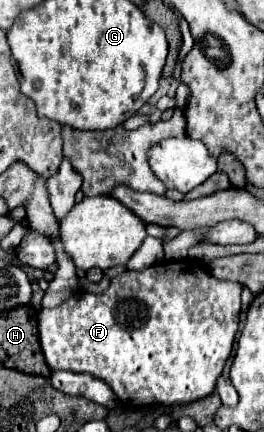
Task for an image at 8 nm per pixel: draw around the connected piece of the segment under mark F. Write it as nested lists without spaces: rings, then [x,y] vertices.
[[[155,264],[151,268],[145,268],[141,272],[123,272],[115,278],[111,278],[111,284],[105,292],[101,294],[91,294],[91,292],[75,292],[71,298],[67,298],[61,306],[57,308],[43,308],[39,312],[39,340],[41,340],[41,348],[45,354],[45,360],[49,364],[49,368],[53,370],[71,370],[71,372],[87,372],[93,374],[101,380],[105,380],[113,392],[117,394],[117,398],[123,404],[129,406],[145,406],[145,404],[153,404],[153,402],[161,402],[161,404],[189,404],[195,400],[201,400],[205,396],[209,396],[215,390],[215,382],[219,378],[219,374],[223,372],[223,366],[233,350],[233,340],[239,328],[239,314],[241,314],[241,284],[237,282],[227,282],[227,280],[217,280],[213,278],[203,266],[197,264]]]

